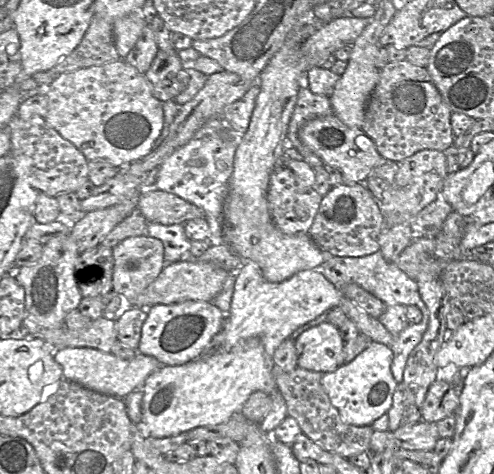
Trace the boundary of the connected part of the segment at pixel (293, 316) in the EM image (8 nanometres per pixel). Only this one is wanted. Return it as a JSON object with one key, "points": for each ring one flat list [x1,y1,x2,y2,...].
{"points":[[244,261,236,273,231,308,222,328,225,339,223,348,232,349,246,339,258,337,271,360,278,346,289,339,295,330,336,307,340,307,352,320,360,334,391,347,394,336,385,326,346,298,320,271,303,270,283,282,272,283,264,278,257,263]]}

